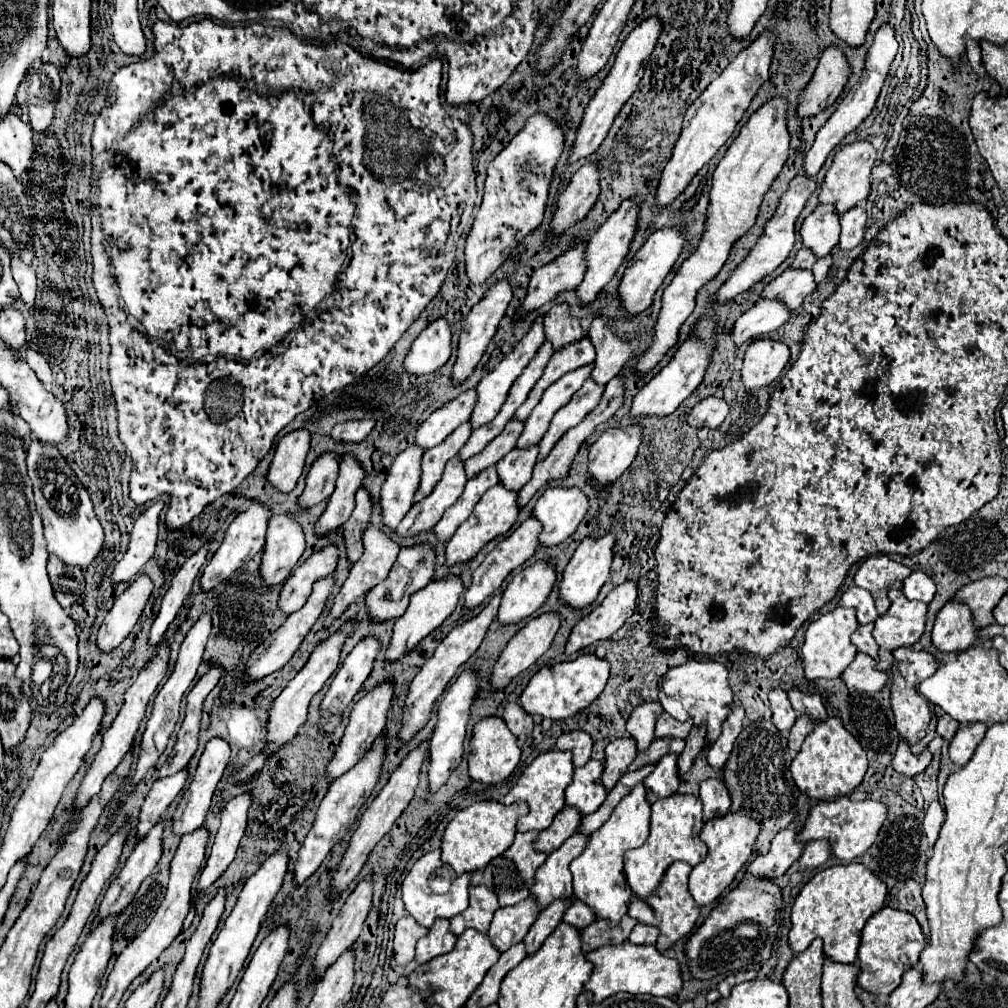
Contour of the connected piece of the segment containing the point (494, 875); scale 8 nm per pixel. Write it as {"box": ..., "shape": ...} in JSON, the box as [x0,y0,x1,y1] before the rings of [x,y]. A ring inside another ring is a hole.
{"box":[472,831,548,907],"shape":[[[536,831],[516,833],[516,839],[506,853],[502,853],[498,859],[492,859],[484,871],[472,873],[472,885],[484,885],[484,887],[492,889],[498,895],[500,907],[512,907],[512,905],[528,899],[528,895],[530,895],[528,889],[534,883],[534,873],[548,857],[548,855],[542,855],[542,853],[534,851],[536,837],[538,837]]]}

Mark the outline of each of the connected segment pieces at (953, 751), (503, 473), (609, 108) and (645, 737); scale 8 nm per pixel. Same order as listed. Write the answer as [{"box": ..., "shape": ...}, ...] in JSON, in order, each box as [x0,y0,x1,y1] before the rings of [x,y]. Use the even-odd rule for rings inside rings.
[{"box":[950,723,988,767],"shape":[[[968,723],[968,725],[960,725],[954,739],[950,741],[950,759],[952,763],[956,763],[958,767],[964,767],[972,755],[974,749],[978,747],[978,743],[984,739],[988,725],[984,723]]]},{"box":[496,445,538,491],"shape":[[[538,445],[526,451],[512,449],[504,459],[500,459],[500,463],[496,463],[498,483],[510,491],[520,491],[532,477],[536,457],[538,457]]]},{"box":[568,19,662,163],"shape":[[[648,19],[644,23],[640,23],[622,43],[618,55],[616,55],[616,61],[612,65],[612,69],[608,71],[606,79],[602,81],[602,85],[596,89],[594,97],[588,101],[586,109],[584,109],[584,115],[582,115],[582,121],[576,129],[576,139],[574,139],[574,145],[572,145],[572,151],[568,155],[568,163],[576,163],[588,155],[592,155],[604,141],[604,137],[608,135],[608,129],[612,127],[612,121],[614,117],[620,113],[620,107],[632,97],[632,93],[636,91],[638,87],[638,81],[642,79],[642,73],[644,73],[644,67],[646,67],[646,61],[650,57],[650,53],[654,51],[656,47],[656,41],[660,37],[660,29],[662,29],[662,23],[660,19]]]},{"box":[626,701,664,751],"shape":[[[646,701],[632,711],[626,723],[626,733],[636,741],[638,751],[644,751],[654,741],[654,725],[662,711],[664,709],[660,707],[660,703],[654,701]]]}]

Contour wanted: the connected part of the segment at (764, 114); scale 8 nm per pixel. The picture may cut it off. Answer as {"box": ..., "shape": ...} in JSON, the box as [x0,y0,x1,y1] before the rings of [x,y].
{"box":[634,97,790,373],"shape":[[[776,97],[770,103],[762,105],[756,113],[752,113],[750,121],[740,129],[738,137],[732,141],[732,147],[728,147],[726,155],[714,171],[714,185],[710,191],[710,203],[706,211],[704,235],[696,251],[678,267],[672,283],[664,289],[662,307],[658,313],[658,321],[654,325],[654,341],[634,363],[636,373],[650,373],[656,367],[656,363],[666,355],[666,351],[676,345],[680,325],[694,311],[694,297],[698,289],[720,273],[732,245],[754,225],[764,193],[768,191],[768,187],[786,163],[788,141],[790,137],[786,129],[786,99]]]}

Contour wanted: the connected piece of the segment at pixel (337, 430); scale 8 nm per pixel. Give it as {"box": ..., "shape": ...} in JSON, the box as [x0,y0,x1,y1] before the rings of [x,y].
{"box":[332,419,374,443],"shape":[[[374,419],[340,423],[332,429],[332,439],[342,441],[342,443],[360,443],[366,439],[366,435],[372,431],[372,427],[374,427]]]}

